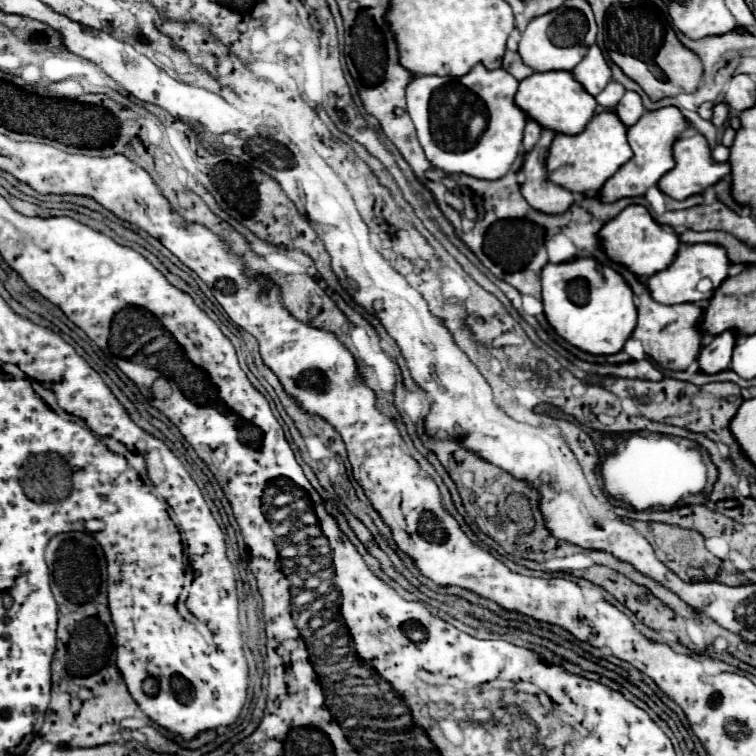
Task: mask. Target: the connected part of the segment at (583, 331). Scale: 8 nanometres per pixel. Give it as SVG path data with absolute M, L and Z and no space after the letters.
M588 256L564 264L546 264L542 268L542 304L546 320L556 334L578 350L594 356L620 352L636 328L632 290L616 270Z

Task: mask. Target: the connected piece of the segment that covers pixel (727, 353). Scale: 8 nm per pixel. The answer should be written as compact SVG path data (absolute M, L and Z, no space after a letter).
M730 330L714 336L714 340L708 346L704 346L698 354L700 370L704 374L718 374L726 370L730 366L734 344L736 344L736 336Z

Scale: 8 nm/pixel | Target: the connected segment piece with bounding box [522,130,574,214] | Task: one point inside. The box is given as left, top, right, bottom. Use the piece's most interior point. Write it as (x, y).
(540, 193)

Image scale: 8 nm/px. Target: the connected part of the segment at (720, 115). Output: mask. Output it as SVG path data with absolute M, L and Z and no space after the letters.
M716 104L716 108L714 108L714 118L712 118L712 124L714 124L716 128L724 126L724 124L726 124L726 120L728 120L728 112L730 112L730 108L728 108L726 104Z

